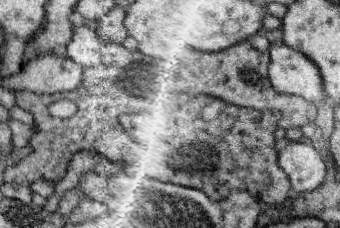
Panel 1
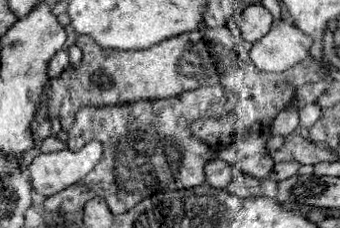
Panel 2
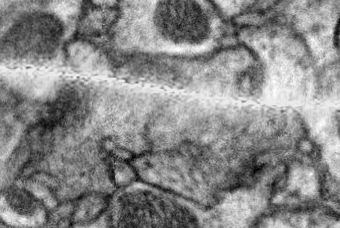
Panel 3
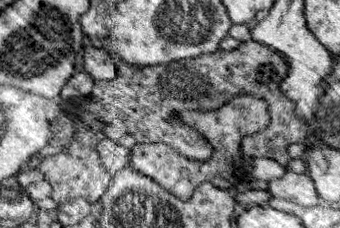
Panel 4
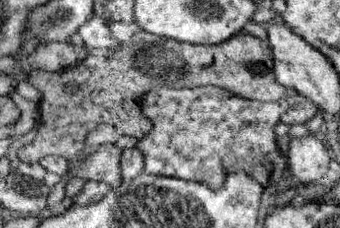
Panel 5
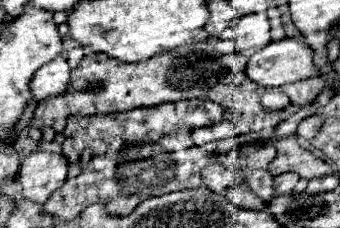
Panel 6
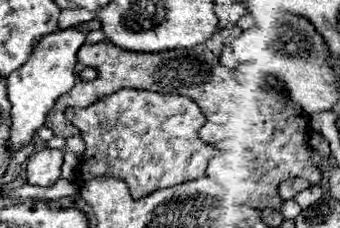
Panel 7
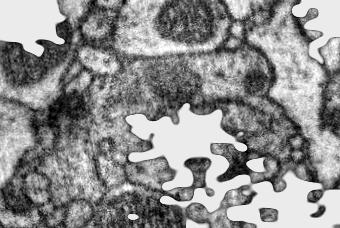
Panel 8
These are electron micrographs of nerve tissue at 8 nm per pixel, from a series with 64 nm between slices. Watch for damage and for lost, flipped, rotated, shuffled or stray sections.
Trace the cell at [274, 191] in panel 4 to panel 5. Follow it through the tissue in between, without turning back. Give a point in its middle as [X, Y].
[308, 159]

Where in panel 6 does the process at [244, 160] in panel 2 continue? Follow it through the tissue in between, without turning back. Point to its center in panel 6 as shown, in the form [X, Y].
[259, 181]

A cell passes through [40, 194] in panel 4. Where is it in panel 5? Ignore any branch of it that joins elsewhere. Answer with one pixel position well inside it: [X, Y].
[37, 171]

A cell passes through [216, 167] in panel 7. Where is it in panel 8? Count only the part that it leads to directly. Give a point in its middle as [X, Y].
[113, 174]

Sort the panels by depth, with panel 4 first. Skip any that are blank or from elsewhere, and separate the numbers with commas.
4, 8, 3, 7, 5, 1, 6, 2

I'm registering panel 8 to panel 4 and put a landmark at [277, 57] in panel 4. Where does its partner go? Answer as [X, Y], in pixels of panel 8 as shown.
[270, 63]

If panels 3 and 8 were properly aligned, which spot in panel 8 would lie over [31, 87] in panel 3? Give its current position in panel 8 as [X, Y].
[25, 98]

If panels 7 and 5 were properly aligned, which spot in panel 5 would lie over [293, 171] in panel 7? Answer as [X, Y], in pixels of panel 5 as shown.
[53, 152]

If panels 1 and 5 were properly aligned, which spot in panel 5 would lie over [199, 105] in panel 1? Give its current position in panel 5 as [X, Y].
[203, 99]

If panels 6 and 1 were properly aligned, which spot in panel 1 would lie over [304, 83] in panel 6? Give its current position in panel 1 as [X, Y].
[31, 91]

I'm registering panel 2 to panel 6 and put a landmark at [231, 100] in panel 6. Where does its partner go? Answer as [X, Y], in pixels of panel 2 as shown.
[241, 87]

